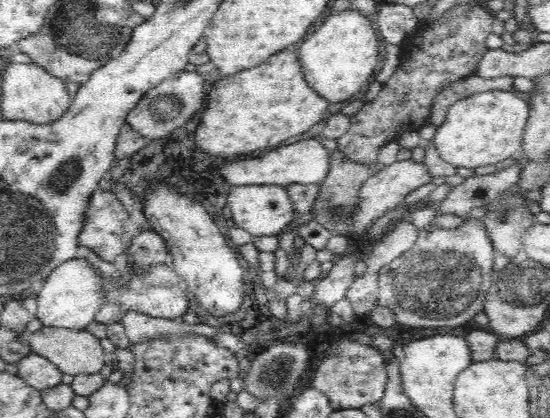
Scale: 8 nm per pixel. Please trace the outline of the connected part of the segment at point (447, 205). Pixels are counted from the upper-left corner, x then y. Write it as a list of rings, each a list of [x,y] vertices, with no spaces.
[[[515,162],[507,169],[489,175],[474,175],[464,179],[449,191],[446,198],[437,206],[439,215],[452,213],[462,218],[468,216],[474,207],[485,209],[499,194],[506,192],[518,183],[522,165]]]

